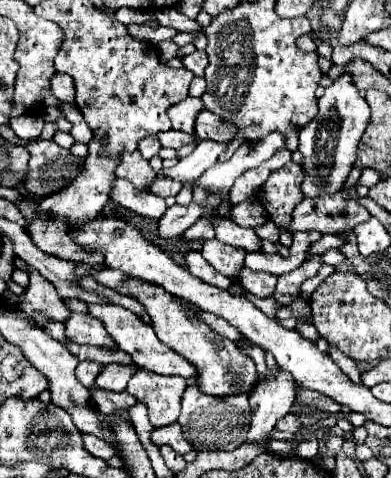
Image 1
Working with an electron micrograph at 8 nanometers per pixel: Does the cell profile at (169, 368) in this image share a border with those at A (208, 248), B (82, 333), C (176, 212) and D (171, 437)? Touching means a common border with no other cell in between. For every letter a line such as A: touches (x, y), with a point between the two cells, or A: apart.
A: apart
B: touches (104, 327)
C: apart
D: apart

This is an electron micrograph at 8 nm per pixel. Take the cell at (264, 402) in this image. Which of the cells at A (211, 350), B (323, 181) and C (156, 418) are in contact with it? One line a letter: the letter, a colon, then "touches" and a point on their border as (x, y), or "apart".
A: touches (254, 388)
B: apart
C: apart

